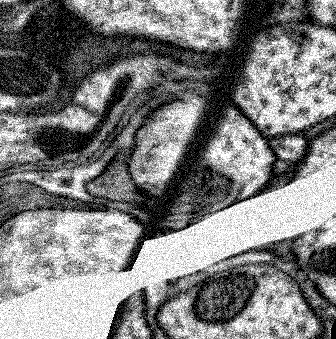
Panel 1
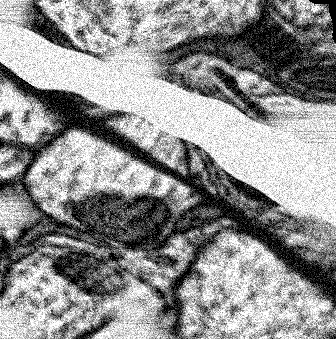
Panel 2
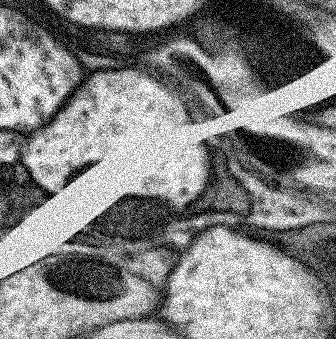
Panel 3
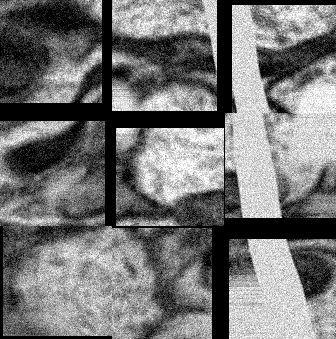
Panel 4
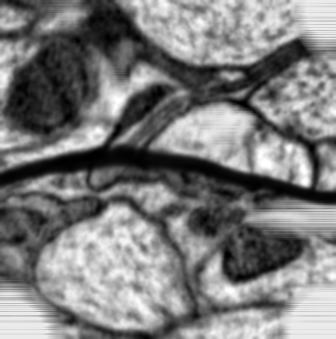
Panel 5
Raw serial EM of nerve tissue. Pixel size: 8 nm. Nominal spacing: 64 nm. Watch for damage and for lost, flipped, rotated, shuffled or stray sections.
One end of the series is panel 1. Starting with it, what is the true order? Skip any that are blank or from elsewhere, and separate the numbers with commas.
1, 2, 3, 4, 5

